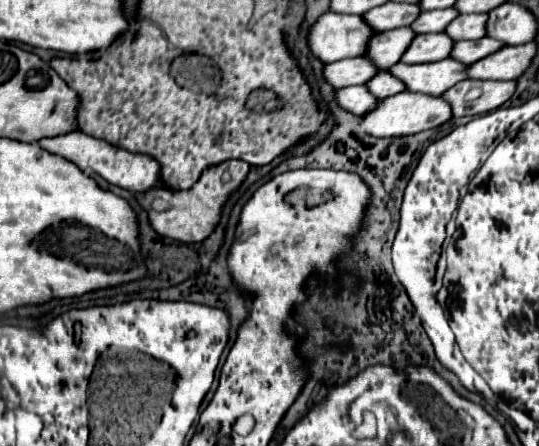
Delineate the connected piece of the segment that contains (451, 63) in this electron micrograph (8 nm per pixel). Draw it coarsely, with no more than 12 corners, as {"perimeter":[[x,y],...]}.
{"perimeter":[[456,58],[402,64],[390,74],[408,90],[442,96],[466,80],[468,64]]}

